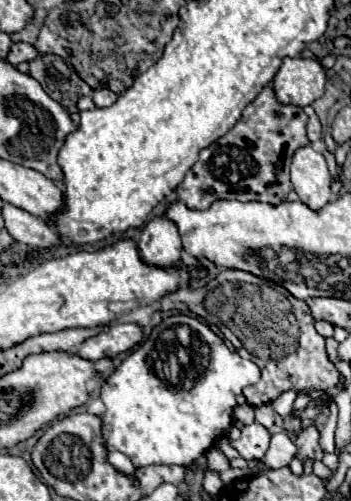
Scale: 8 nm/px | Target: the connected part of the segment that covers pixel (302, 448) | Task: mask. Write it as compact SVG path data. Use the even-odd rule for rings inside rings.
M309 426L309 428L303 428L303 432L299 434L297 438L297 448L299 448L299 458L305 460L305 458L311 458L311 460L321 460L323 456L323 450L319 446L319 432L315 426Z

